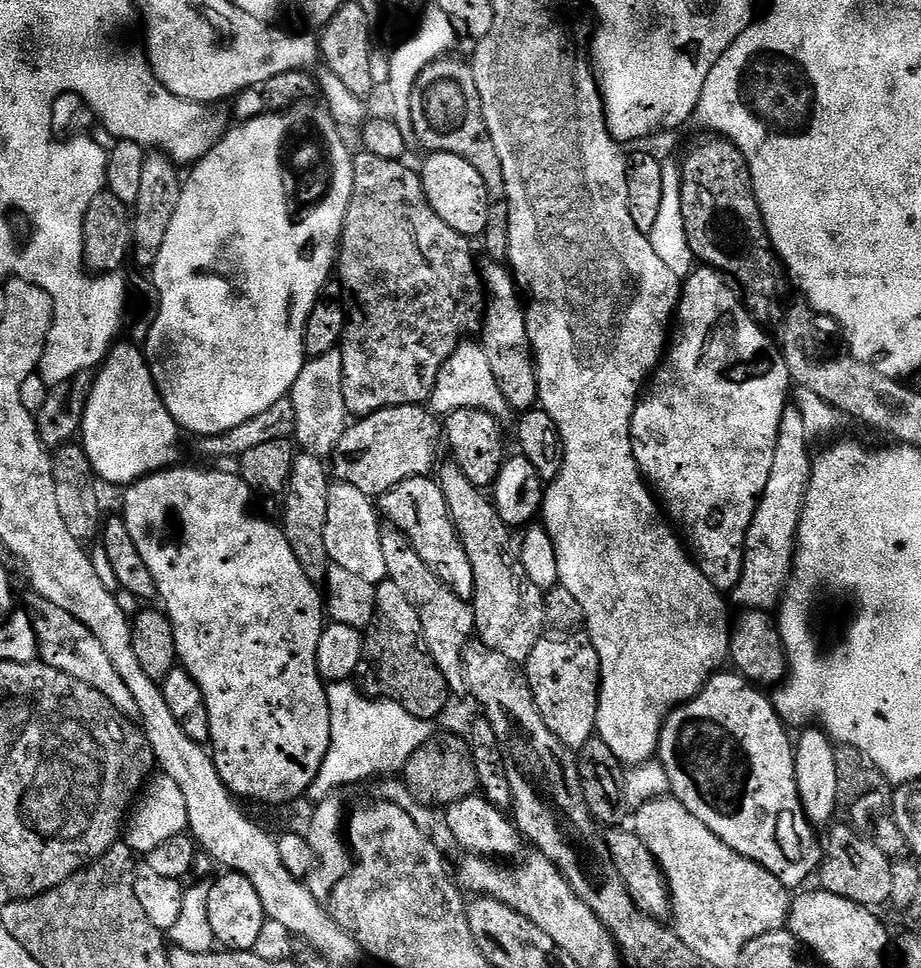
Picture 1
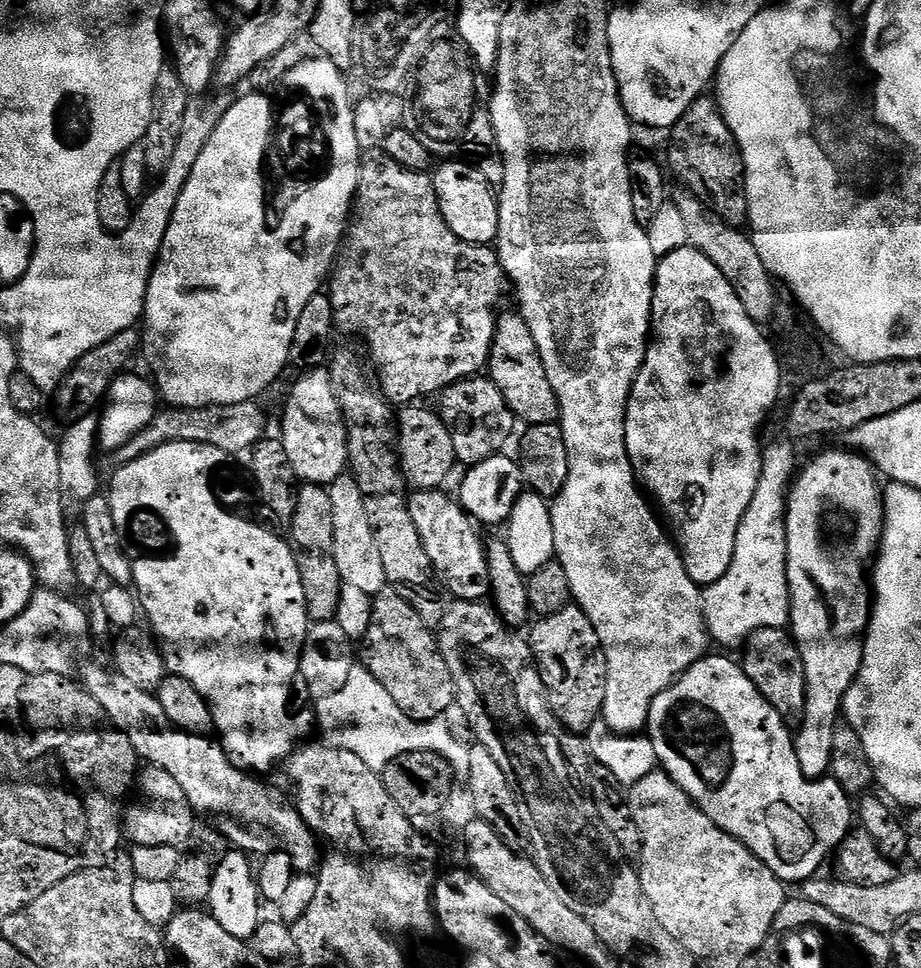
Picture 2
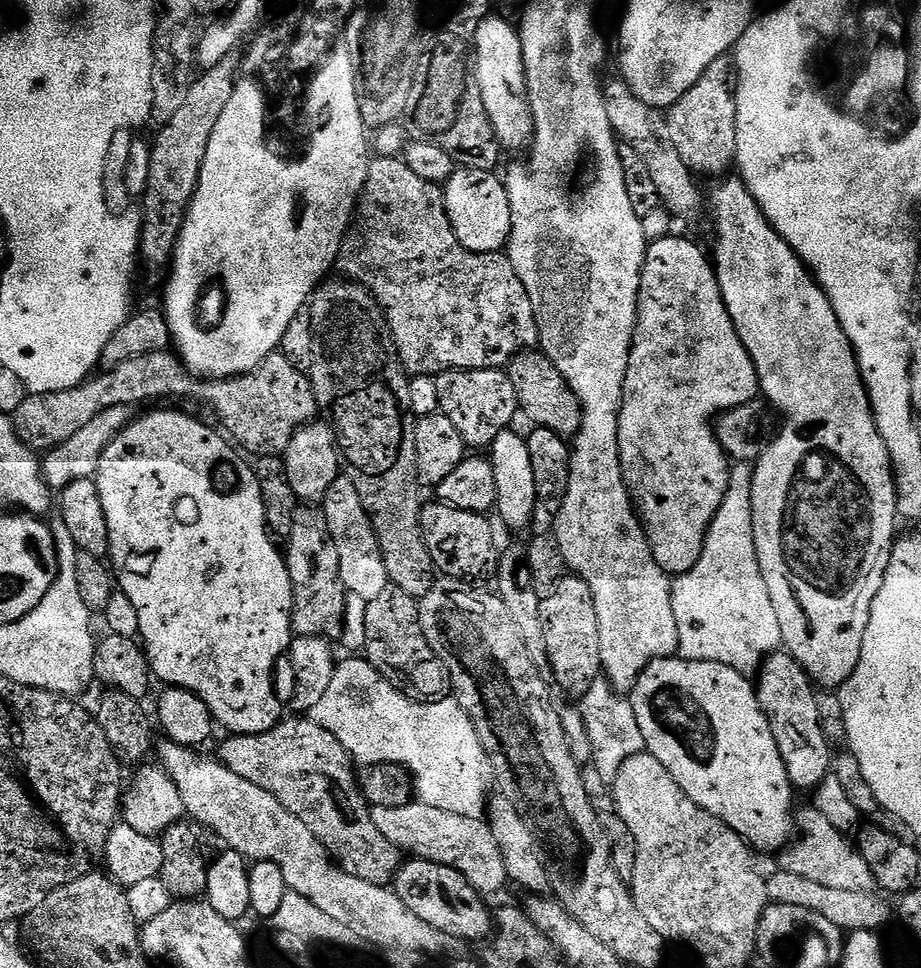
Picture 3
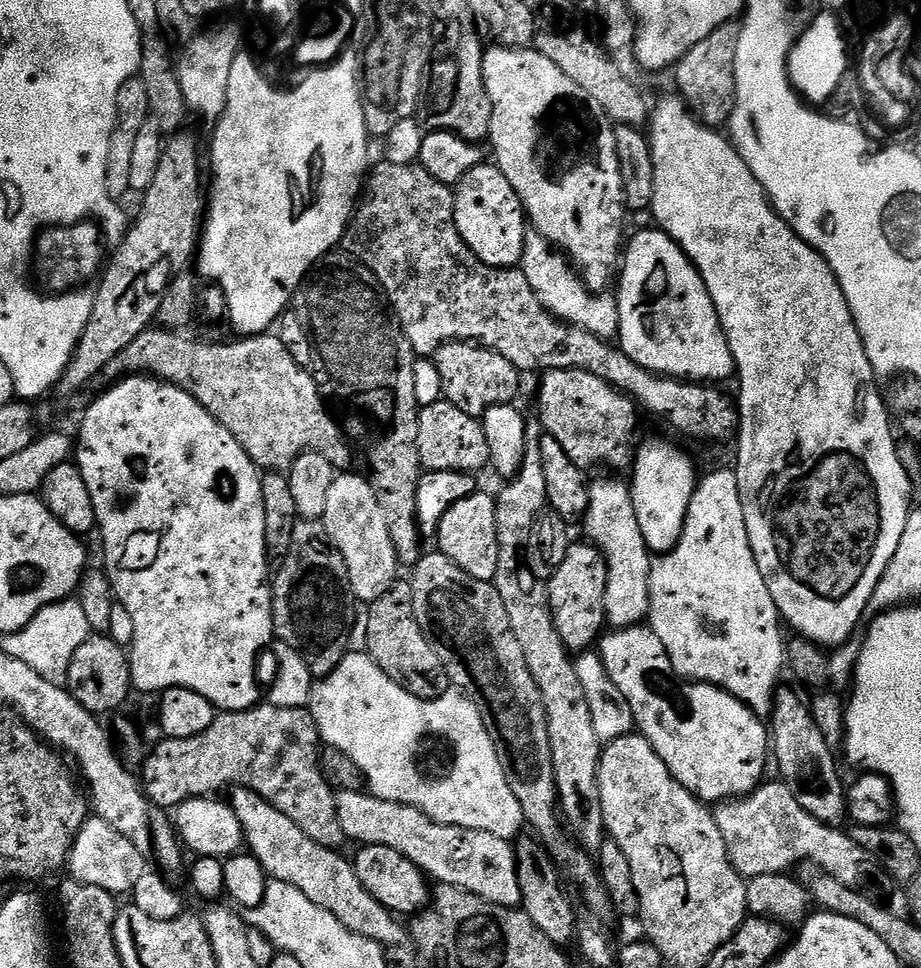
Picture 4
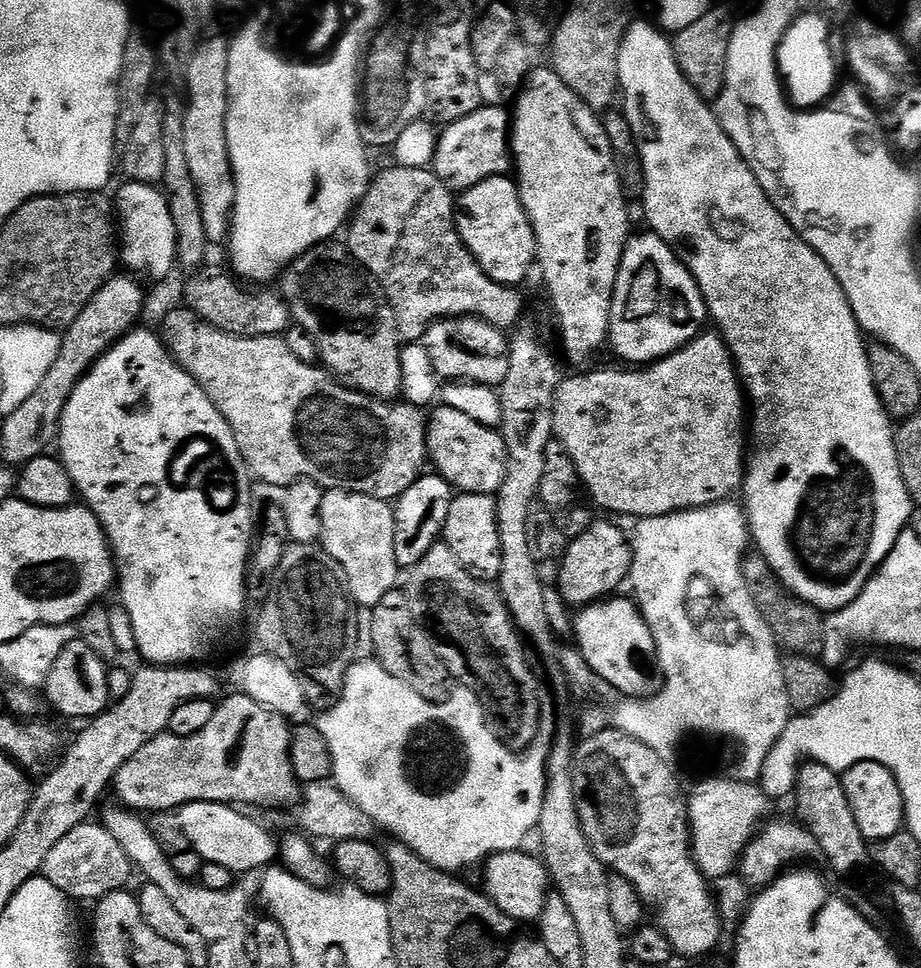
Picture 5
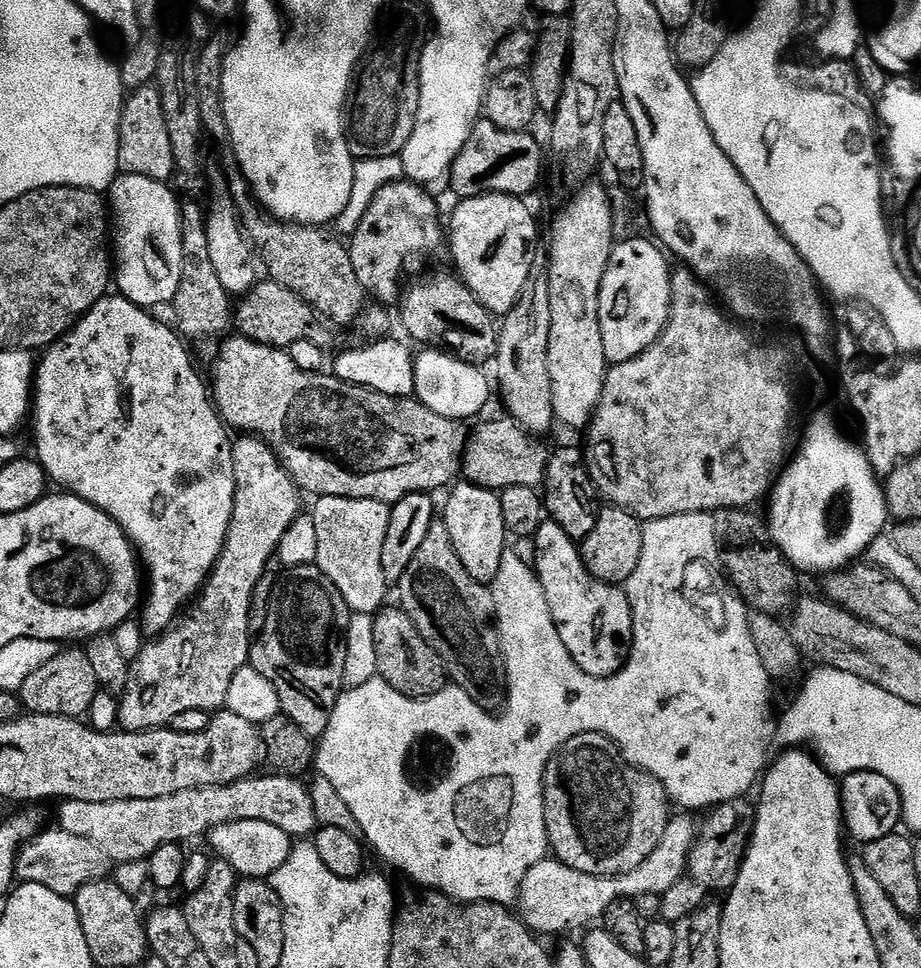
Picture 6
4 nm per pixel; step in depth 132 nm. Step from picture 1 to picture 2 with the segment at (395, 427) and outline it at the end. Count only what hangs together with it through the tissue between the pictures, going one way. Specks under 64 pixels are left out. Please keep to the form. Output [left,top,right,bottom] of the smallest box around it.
[398,406,458,490]

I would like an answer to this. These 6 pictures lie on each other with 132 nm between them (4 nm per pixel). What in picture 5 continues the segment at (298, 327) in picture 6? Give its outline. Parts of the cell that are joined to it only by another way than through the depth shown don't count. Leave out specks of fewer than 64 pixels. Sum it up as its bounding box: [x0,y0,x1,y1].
[183,271,290,336]

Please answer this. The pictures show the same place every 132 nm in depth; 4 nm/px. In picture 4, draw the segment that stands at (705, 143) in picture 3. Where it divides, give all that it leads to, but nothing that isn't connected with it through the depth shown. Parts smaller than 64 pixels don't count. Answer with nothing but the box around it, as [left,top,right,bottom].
[674,23,737,129]

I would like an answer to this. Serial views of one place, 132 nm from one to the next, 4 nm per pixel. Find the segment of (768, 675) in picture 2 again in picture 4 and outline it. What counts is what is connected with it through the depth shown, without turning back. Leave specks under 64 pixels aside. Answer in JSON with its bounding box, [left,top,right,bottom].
[770,686,849,826]

